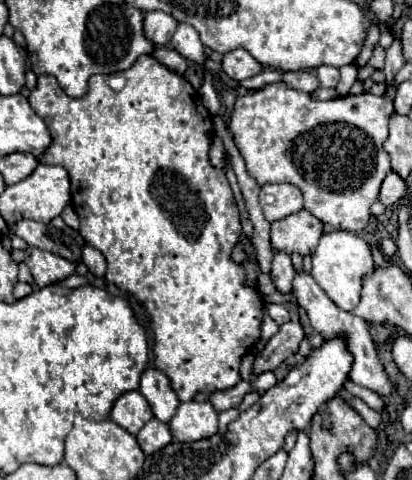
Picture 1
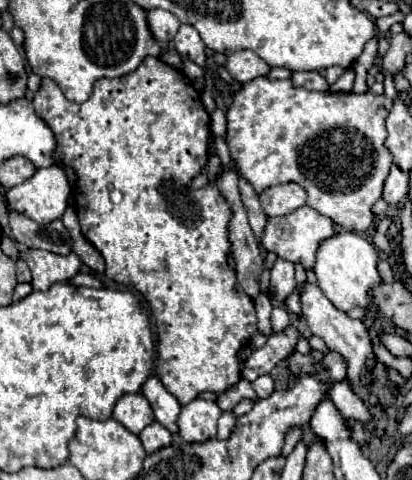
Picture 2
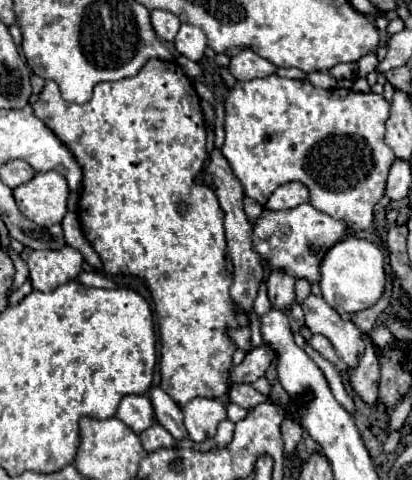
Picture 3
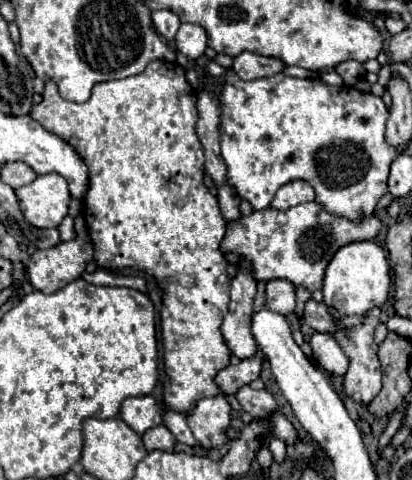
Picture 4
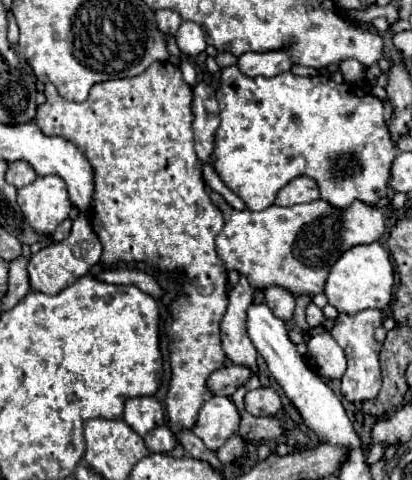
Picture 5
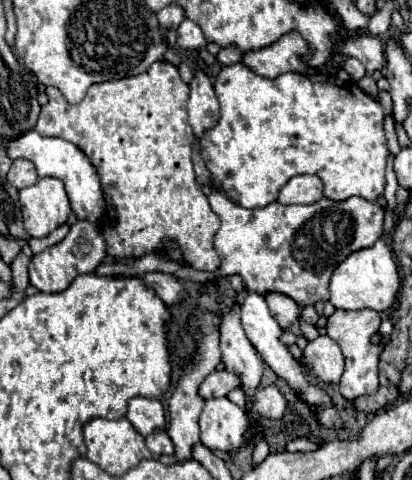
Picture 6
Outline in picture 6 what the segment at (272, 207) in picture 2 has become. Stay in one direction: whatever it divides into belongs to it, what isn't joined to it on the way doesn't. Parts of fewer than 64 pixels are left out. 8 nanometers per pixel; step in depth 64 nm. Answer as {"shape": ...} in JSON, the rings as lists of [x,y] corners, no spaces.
{"shape":[[[294,176],[278,196],[280,204],[314,204],[316,200],[324,198],[322,194],[322,180],[318,176]]]}

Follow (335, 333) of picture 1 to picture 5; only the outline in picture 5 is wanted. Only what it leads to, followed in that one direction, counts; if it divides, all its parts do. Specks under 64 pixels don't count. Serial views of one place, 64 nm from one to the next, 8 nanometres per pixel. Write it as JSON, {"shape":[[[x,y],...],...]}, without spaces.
{"shape":[[[308,304],[308,308],[306,308],[306,322],[314,328],[314,326],[320,326],[322,324],[322,320],[324,320],[324,314],[322,314],[322,310],[316,306],[316,304]]]}

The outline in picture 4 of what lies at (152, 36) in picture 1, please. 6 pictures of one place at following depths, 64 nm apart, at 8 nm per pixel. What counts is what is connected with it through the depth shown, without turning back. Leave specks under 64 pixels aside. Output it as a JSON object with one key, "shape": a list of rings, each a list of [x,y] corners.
{"shape":[[[170,10],[152,12],[152,22],[154,22],[158,34],[162,34],[166,40],[172,40],[180,28],[180,18]]]}

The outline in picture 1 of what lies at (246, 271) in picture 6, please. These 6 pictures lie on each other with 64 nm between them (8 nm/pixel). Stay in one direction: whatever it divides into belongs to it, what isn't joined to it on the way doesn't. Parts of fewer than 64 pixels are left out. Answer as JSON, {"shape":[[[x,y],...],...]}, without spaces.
{"shape":[[[300,210],[292,216],[286,216],[282,220],[276,220],[272,222],[272,228],[270,228],[270,244],[274,250],[278,252],[286,252],[286,254],[294,254],[298,252],[300,256],[312,256],[320,236],[324,234],[324,226],[322,226],[322,220],[318,220],[316,216],[312,216],[312,212],[308,210]]]}

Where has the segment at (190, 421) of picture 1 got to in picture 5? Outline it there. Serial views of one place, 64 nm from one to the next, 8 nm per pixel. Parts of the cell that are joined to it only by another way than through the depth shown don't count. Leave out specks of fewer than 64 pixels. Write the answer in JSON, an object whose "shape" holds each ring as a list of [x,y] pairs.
{"shape":[[[212,396],[198,412],[194,434],[210,448],[218,450],[238,432],[240,412],[226,396]]]}

